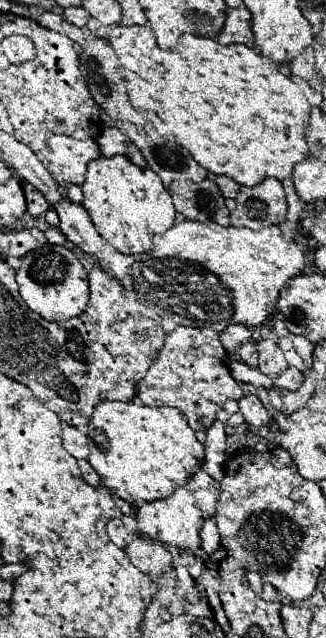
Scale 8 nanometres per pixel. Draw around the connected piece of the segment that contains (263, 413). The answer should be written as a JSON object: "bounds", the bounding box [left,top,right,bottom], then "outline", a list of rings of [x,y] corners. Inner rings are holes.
{"bounds":[239,394,271,426],"outline":[[[245,394],[245,396],[239,400],[239,412],[241,412],[241,416],[245,418],[245,422],[251,424],[251,426],[263,426],[263,424],[267,424],[269,418],[271,418],[269,408],[265,408],[265,406],[259,402],[259,396],[255,396],[255,394]]]}

